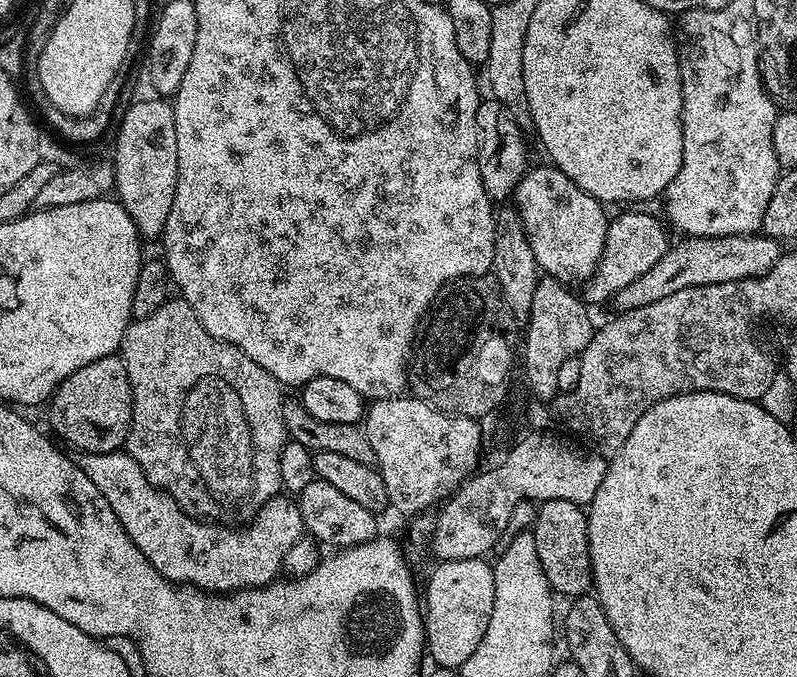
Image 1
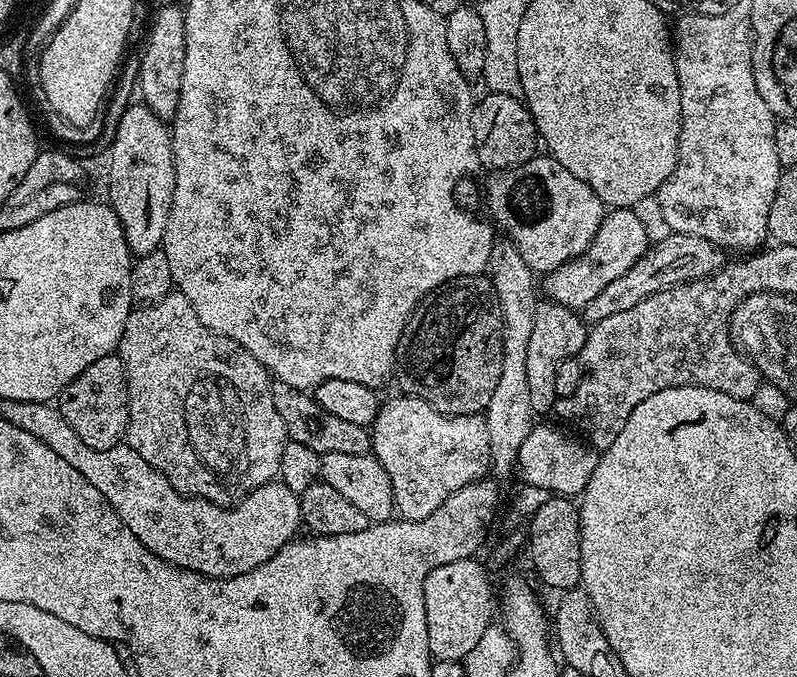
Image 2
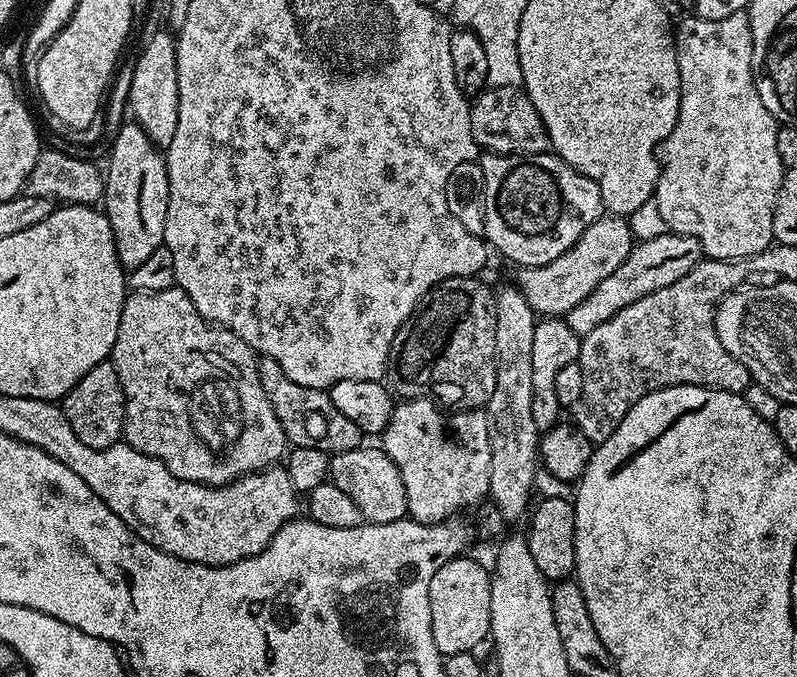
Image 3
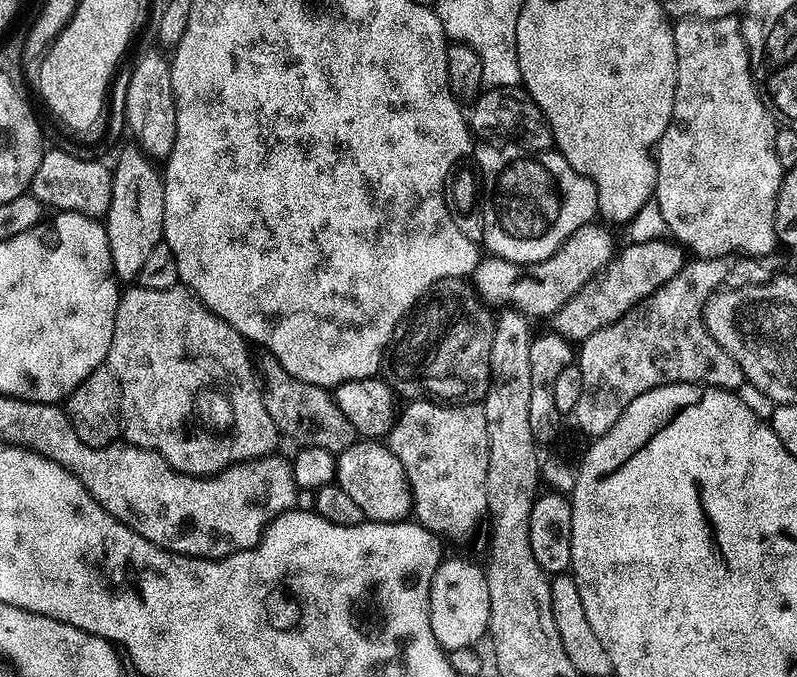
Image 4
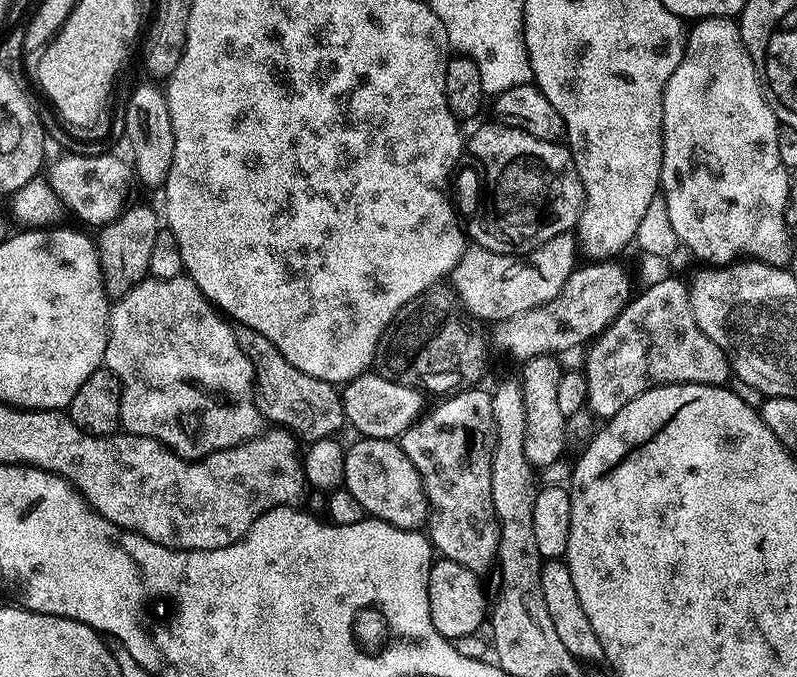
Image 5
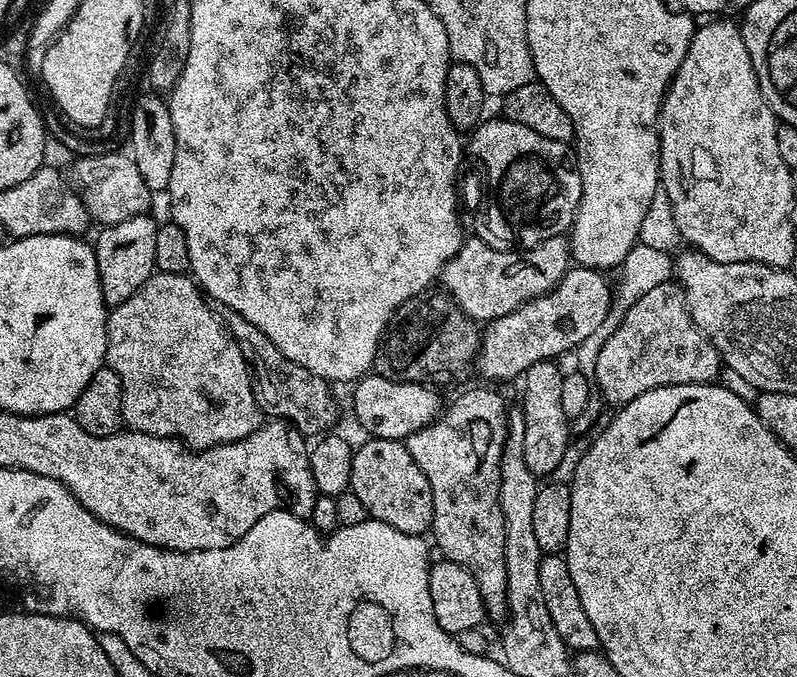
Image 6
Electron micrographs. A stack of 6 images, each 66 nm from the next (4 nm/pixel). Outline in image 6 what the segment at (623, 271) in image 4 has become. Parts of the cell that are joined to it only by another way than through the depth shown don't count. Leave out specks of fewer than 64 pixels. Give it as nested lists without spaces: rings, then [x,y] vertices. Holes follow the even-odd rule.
[[[569,267],[566,275],[551,292],[546,292],[542,296],[533,296],[510,314],[497,320],[487,321],[478,351],[474,356],[475,367],[477,364],[481,374],[488,380],[512,380],[515,376],[517,379],[523,377],[525,370],[540,360],[560,358],[556,356],[586,343],[603,326],[608,311],[613,311],[614,308],[614,288],[613,285],[608,285],[608,280],[604,276],[607,275],[599,268]]]

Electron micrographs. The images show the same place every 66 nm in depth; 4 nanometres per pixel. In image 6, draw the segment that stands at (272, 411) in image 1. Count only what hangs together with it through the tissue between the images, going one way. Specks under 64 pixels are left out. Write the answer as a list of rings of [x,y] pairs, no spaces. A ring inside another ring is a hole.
[[[153,272],[152,277],[126,302],[115,305],[108,314],[108,354],[107,367],[113,368],[122,382],[122,410],[124,423],[133,432],[145,432],[151,436],[166,436],[183,442],[193,450],[212,448],[216,444],[229,444],[248,436],[262,423],[262,413],[256,406],[252,393],[252,374],[248,370],[246,358],[242,358],[242,350],[227,328],[224,327],[219,315],[212,312],[213,305],[206,299],[205,293],[198,287],[191,275],[166,274]]]

